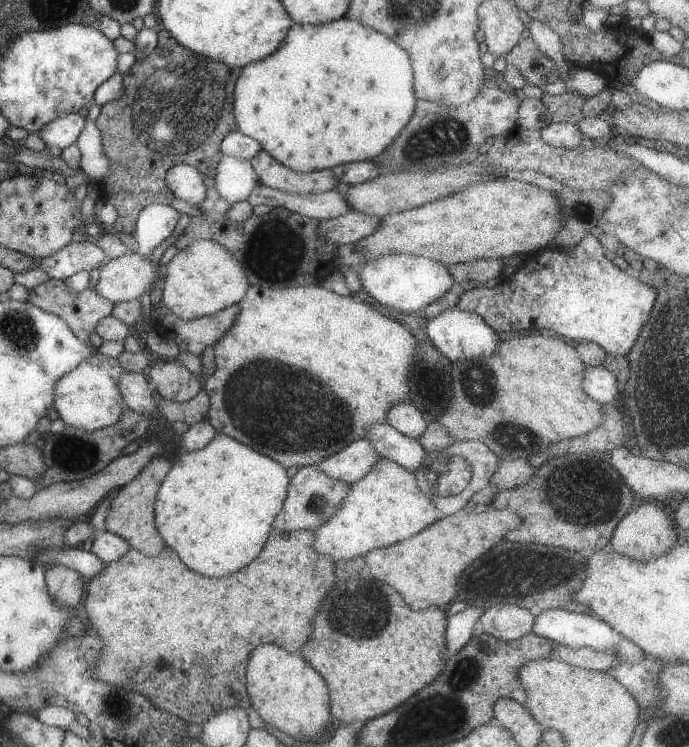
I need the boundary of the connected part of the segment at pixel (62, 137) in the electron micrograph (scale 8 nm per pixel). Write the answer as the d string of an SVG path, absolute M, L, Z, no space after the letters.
M67 113L45 123L36 133L47 148L56 146L61 150L74 144L86 119L78 113Z

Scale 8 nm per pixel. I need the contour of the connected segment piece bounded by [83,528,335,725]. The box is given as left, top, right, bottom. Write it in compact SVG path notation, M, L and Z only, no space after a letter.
M269 529L265 546L261 548L261 552L257 554L255 560L249 562L249 566L237 570L235 574L229 574L225 578L203 578L195 572L191 572L189 568L185 568L181 564L181 560L177 558L177 554L173 554L173 550L169 548L163 548L157 556L149 558L145 556L141 551L130 548L121 558L116 561L105 564L101 574L94 576L85 585L85 601L83 602L83 608L85 608L85 614L91 622L91 626L95 628L95 632L99 634L99 638L103 640L103 644L107 644L107 648L101 650L101 656L94 663L91 673L98 681L105 681L110 685L117 685L126 689L131 689L136 693L141 693L155 708L169 712L179 717L182 721L185 721L188 725L200 724L202 725L208 718L211 718L214 714L221 712L225 709L233 708L233 706L242 707L247 709L250 706L250 698L246 693L245 686L245 673L247 658L249 658L249 652L259 646L259 644L265 644L265 642L271 642L279 648L285 648L289 652L297 652L299 654L299 648L303 646L303 642L309 638L311 634L311 616L315 616L317 608L319 608L319 602L323 600L323 596L331 590L331 586L335 584L335 578L333 578L333 563L331 557L321 556L317 558L317 552L313 550L314 532L311 529L303 529L298 531L280 531L277 529Z

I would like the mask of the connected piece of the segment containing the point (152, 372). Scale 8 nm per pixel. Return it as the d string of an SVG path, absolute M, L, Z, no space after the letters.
M154 361L145 374L161 398L178 403L188 401L202 388L202 380L175 361Z

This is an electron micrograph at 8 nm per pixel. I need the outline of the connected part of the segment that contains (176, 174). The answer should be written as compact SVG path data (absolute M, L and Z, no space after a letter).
M187 163L176 164L164 174L164 183L173 196L196 207L205 198L208 189L203 179L204 176Z

